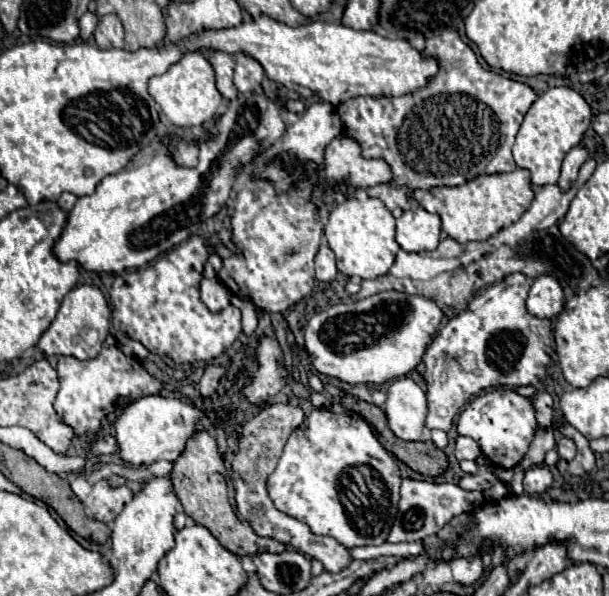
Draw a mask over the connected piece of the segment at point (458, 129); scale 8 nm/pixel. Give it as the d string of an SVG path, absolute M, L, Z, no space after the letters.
M446 29L442 35L432 37L426 41L424 47L426 55L434 55L440 61L438 75L428 83L426 89L408 93L404 97L354 97L338 105L338 113L344 121L344 135L354 137L362 145L364 157L380 157L384 159L394 173L394 181L386 185L378 185L366 189L370 197L378 197L386 203L388 209L410 207L408 193L414 189L430 189L436 185L458 187L478 175L492 175L492 173L506 173L514 171L516 163L512 157L514 137L522 125L522 119L530 105L536 101L536 93L506 75L496 71L484 69L474 51L460 39L458 31Z

